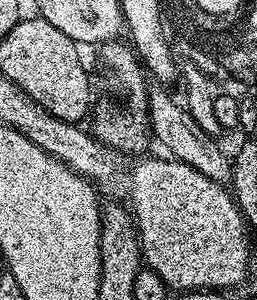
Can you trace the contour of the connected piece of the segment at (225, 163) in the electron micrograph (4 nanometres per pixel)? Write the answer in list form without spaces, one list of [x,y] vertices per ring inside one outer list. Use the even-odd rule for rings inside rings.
[[[151,83],[147,87],[147,114],[151,119],[151,135],[156,142],[164,145],[166,152],[181,163],[189,163],[201,175],[209,175],[209,179],[231,181],[233,161],[230,156],[222,153],[218,140],[207,134],[198,126],[196,119],[190,113],[186,104],[175,102],[168,86],[163,83]]]

